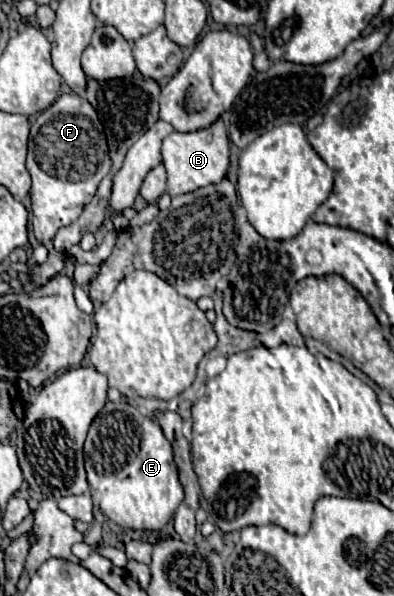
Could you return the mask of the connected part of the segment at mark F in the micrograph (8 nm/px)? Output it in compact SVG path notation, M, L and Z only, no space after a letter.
M62 94L48 110L38 114L30 130L26 168L32 178L32 190L30 190L32 228L40 242L50 242L62 226L70 226L80 216L88 200L92 200L92 196L96 194L100 180L110 172L108 144L106 144L104 128L86 98L80 98L78 94Z

